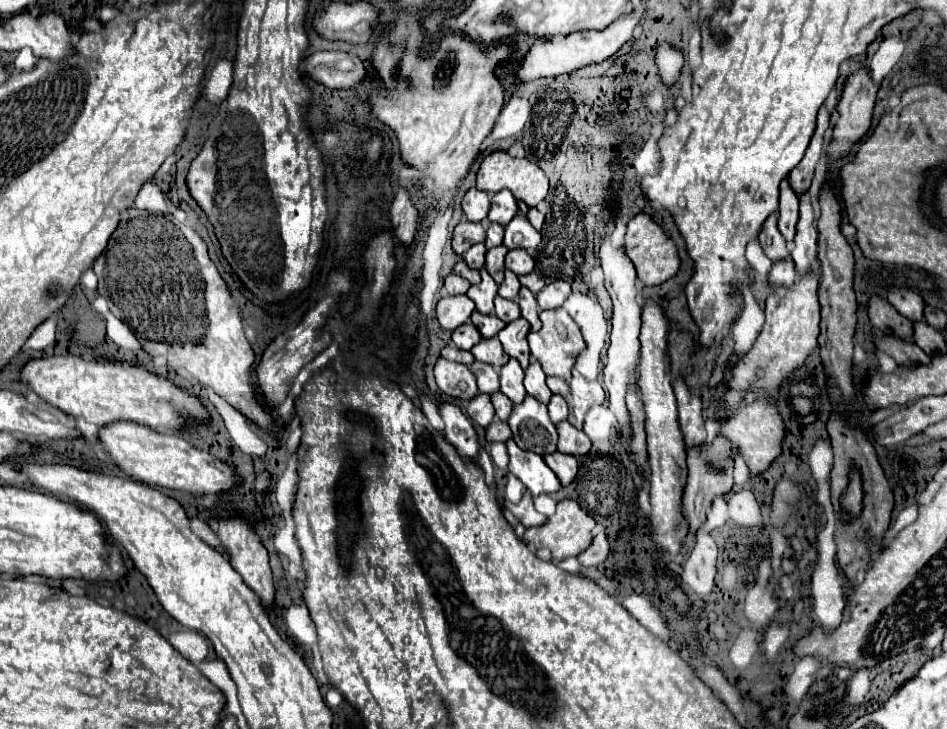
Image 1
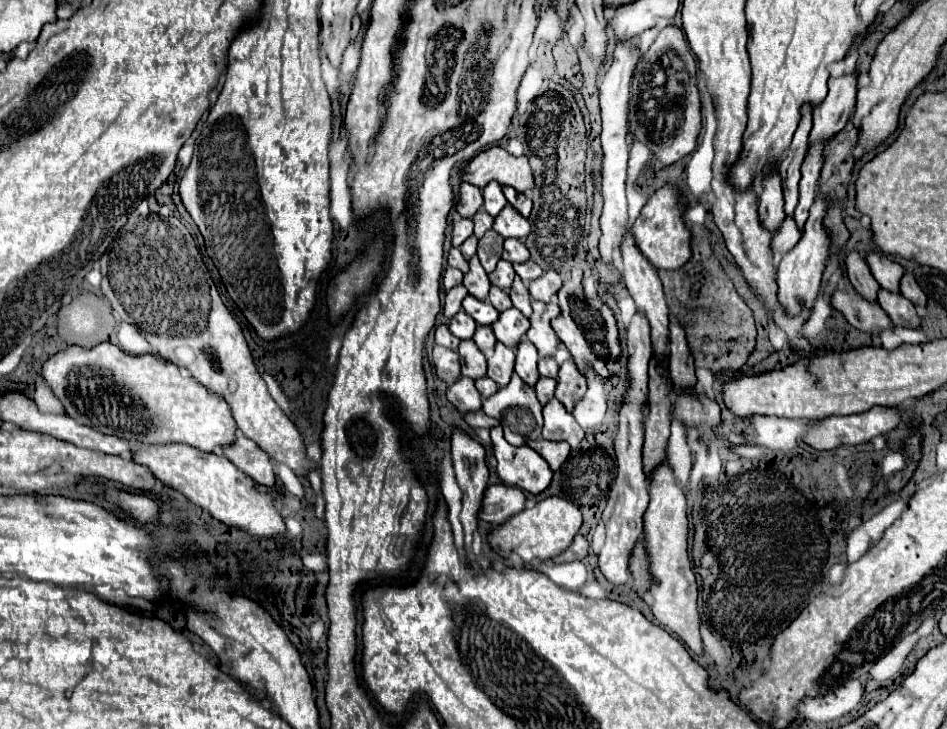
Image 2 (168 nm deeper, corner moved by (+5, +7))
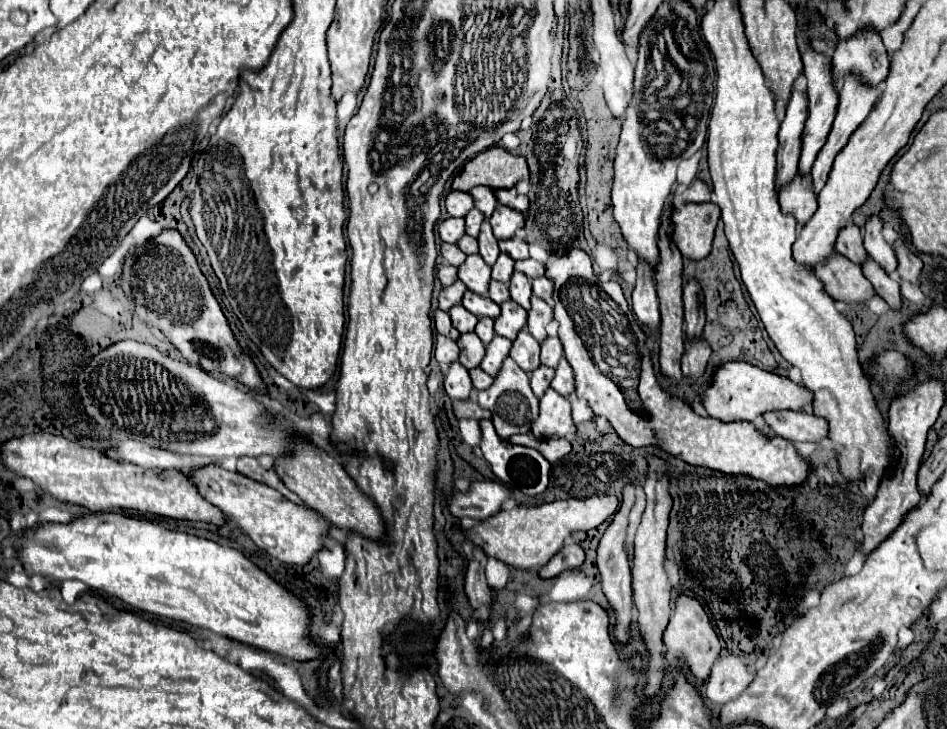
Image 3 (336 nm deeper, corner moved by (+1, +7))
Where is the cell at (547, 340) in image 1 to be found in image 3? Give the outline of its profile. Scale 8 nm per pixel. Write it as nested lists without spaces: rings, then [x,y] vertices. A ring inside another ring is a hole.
[[[532,298],[532,308],[528,312],[528,332],[538,340],[544,342],[546,340],[546,324],[552,320],[552,308],[540,300],[540,298]]]

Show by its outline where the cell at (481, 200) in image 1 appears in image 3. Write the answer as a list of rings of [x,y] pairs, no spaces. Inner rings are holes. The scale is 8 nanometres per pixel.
[[[458,190],[448,192],[444,204],[446,204],[446,214],[448,216],[464,216],[470,208],[474,208],[472,196],[468,192],[458,192]]]

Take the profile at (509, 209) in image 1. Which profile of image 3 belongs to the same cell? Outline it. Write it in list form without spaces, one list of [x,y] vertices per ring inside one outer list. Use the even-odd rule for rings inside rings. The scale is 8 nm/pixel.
[[[476,186],[474,190],[470,190],[470,196],[474,198],[474,208],[480,210],[486,218],[490,218],[490,214],[494,212],[494,208],[498,204],[494,190],[486,188],[486,186]]]

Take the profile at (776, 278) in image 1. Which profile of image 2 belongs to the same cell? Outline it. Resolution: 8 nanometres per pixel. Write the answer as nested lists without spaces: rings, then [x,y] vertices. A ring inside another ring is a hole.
[[[786,218],[780,224],[778,232],[774,234],[770,248],[772,248],[774,254],[786,254],[786,252],[790,252],[796,246],[798,240],[800,240],[800,232],[798,232],[798,228],[794,224],[794,218]]]

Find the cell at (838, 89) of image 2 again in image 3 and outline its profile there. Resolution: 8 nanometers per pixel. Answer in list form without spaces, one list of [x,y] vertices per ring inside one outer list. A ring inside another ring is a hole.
[[[858,30],[856,36],[840,40],[832,62],[836,80],[852,72],[870,86],[878,86],[890,70],[890,56],[876,30]]]

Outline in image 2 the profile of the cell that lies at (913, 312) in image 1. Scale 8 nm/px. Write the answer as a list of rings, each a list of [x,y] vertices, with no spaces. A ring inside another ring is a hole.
[[[880,252],[868,254],[866,260],[868,260],[868,266],[872,270],[872,276],[880,284],[880,288],[898,294],[900,292],[900,280],[904,276],[904,268],[900,264],[892,262],[890,258],[882,256]]]

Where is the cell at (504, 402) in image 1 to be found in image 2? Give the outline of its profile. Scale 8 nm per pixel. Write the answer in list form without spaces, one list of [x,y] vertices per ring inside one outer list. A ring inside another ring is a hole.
[[[478,378],[476,388],[482,394],[482,398],[490,398],[490,396],[494,396],[498,392],[498,386],[490,378]]]

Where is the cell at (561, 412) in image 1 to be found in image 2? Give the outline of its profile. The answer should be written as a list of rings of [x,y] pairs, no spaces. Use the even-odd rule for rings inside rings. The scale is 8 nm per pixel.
[[[540,378],[538,380],[538,384],[534,386],[534,390],[536,390],[536,396],[538,396],[538,400],[542,402],[542,406],[554,396],[554,390],[556,390],[556,380],[552,380],[552,378]]]

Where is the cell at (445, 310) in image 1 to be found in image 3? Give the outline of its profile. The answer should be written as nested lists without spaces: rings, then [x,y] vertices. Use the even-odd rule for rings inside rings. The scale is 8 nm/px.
[[[456,280],[454,284],[442,288],[440,294],[438,294],[438,308],[444,310],[444,312],[448,312],[452,306],[456,306],[456,304],[462,302],[462,294],[464,292],[466,292],[466,286],[460,280]]]

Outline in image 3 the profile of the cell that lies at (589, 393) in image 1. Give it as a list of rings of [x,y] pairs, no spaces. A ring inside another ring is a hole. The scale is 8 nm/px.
[[[560,358],[558,366],[556,366],[556,376],[554,380],[550,382],[550,386],[560,392],[562,396],[570,396],[574,392],[574,374],[572,374],[572,368],[570,364],[566,362],[566,358]]]

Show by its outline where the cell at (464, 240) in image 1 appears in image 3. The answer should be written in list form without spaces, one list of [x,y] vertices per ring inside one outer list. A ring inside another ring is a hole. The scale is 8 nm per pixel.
[[[446,218],[438,224],[438,234],[442,242],[456,244],[464,236],[464,218]]]

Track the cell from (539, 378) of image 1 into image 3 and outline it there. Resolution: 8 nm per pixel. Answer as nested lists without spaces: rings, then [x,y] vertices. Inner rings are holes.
[[[522,328],[518,332],[518,338],[514,340],[512,350],[510,350],[510,358],[524,372],[532,372],[532,370],[536,370],[540,366],[540,344],[526,328]]]

